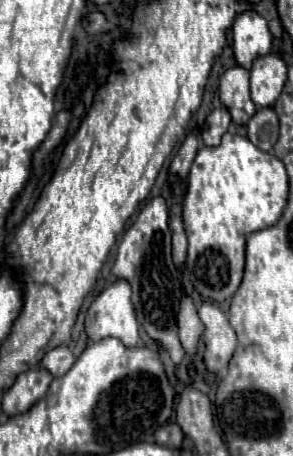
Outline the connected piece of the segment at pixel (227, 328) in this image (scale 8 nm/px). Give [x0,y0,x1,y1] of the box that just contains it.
[199,302,237,372]

